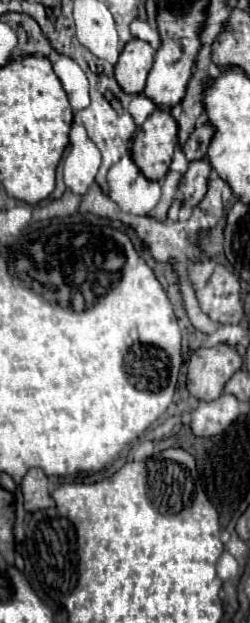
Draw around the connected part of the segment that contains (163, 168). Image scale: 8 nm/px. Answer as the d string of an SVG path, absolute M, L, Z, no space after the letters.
M157 108L143 126L137 128L131 142L131 158L145 178L161 180L169 172L175 146L177 122L167 110Z

